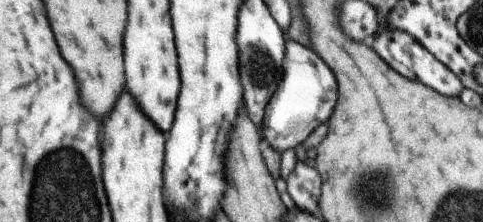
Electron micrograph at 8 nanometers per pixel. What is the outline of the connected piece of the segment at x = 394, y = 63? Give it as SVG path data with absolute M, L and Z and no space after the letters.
M384 29L378 32L375 39L368 40L371 48L384 59L394 71L400 71L406 79L420 79L420 83L428 83L434 91L448 97L458 97L463 91L462 81L451 69L447 68L440 60L431 54L423 45L418 43L410 34L398 30Z

